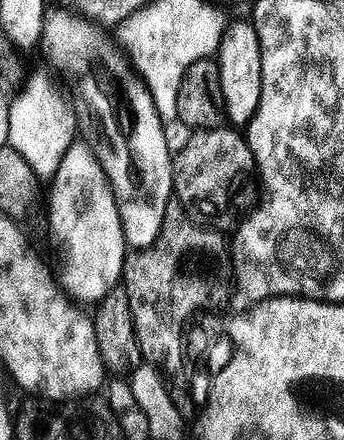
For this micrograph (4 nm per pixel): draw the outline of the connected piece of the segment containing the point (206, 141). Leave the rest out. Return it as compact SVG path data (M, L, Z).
M222 125L214 131L199 131L190 134L185 148L181 152L178 150L173 160L174 192L180 210L185 211L194 223L220 233L232 232L259 203L257 161L249 148L248 138L240 130L230 129L231 131L228 131L227 128L229 127Z

